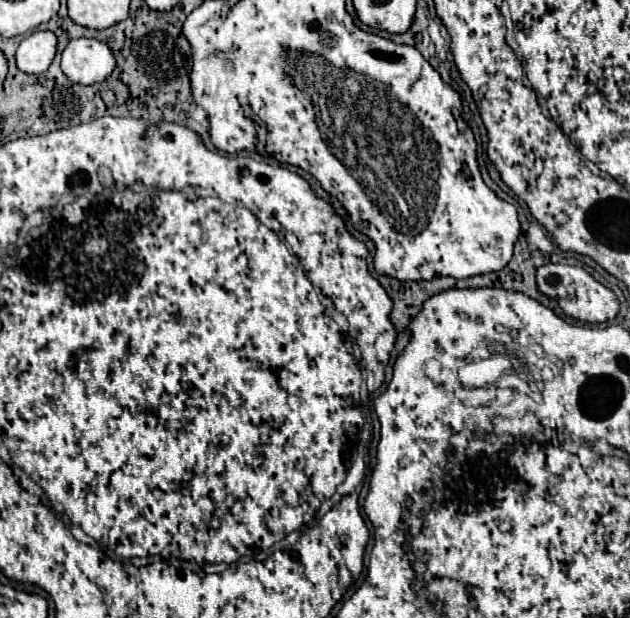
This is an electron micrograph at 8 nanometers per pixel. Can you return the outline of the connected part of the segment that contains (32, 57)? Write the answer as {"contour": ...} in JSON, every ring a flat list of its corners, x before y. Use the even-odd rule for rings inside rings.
{"contour":[[36,31,22,39,16,51,18,69,24,73,44,73,56,55,56,35,52,31]]}

